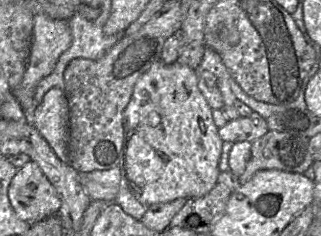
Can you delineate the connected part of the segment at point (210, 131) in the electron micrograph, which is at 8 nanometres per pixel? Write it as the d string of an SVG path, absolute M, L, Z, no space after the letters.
M174 62L152 64L136 82L123 113L121 180L145 206L206 195L218 182L223 141L208 102L198 89L197 71Z

